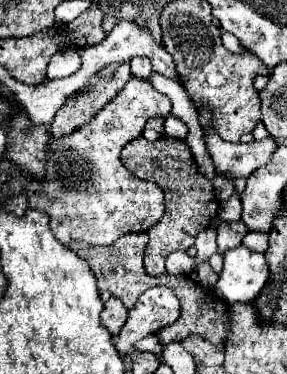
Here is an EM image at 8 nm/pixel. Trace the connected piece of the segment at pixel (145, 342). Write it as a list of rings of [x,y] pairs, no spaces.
[[[150,334],[148,338],[142,338],[140,342],[136,342],[136,350],[140,352],[152,352],[156,356],[162,356],[162,350],[166,348],[166,344],[162,344],[156,334]]]

